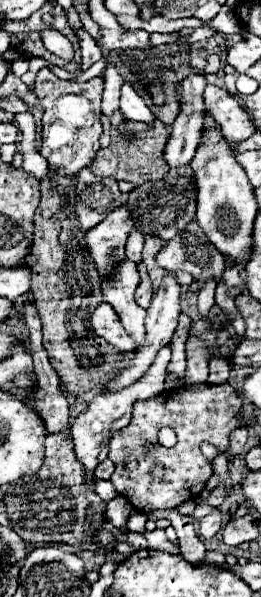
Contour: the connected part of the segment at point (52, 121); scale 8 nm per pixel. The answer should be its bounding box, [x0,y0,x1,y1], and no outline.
[34,68,104,176]

